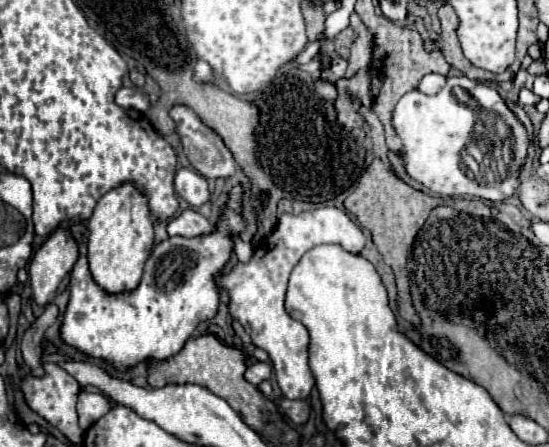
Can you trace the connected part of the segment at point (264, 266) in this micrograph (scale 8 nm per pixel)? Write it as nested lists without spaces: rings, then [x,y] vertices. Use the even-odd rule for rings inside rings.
[[[320,205],[318,209],[304,211],[300,215],[284,213],[274,229],[262,245],[254,251],[250,263],[238,263],[232,273],[220,275],[220,289],[228,291],[230,303],[228,313],[242,323],[246,333],[250,333],[252,343],[264,351],[268,351],[272,359],[272,367],[278,379],[278,385],[286,399],[308,399],[314,387],[314,377],[308,367],[308,331],[302,323],[294,321],[284,309],[284,295],[292,267],[300,261],[300,257],[322,243],[338,243],[350,253],[360,253],[364,247],[362,229],[350,219],[350,215],[342,209]]]

